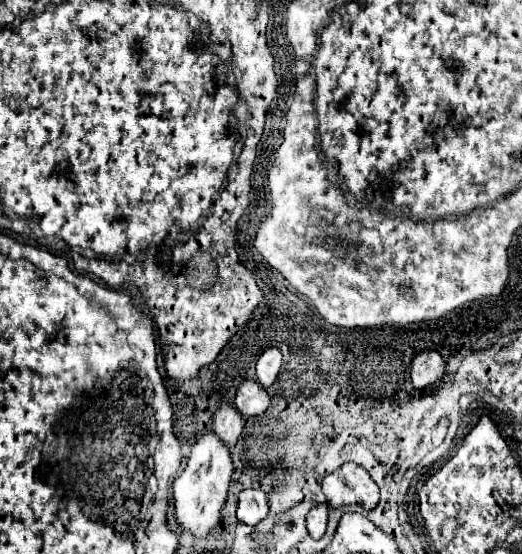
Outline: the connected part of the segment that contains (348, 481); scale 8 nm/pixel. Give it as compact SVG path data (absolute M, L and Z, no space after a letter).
M354 462L342 464L322 482L322 492L332 508L358 504L364 510L374 510L380 494L370 474Z

